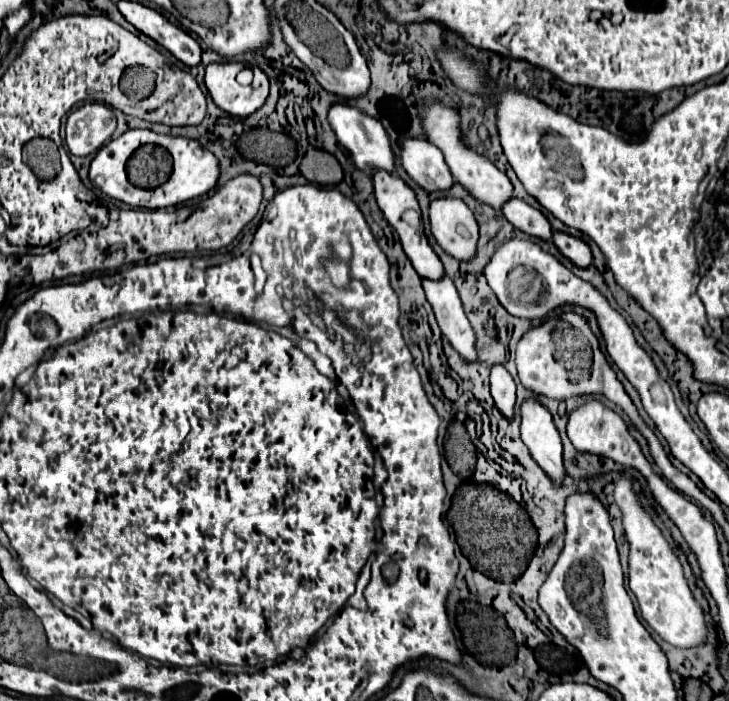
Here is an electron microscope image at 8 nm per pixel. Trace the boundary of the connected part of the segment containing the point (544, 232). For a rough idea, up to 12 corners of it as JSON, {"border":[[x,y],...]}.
{"border":[[506,200],[502,214],[514,228],[550,240],[552,228],[538,208]]}

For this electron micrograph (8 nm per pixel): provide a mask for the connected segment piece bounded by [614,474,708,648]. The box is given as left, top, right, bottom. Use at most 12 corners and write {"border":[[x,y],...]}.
{"border":[[632,480],[614,500],[630,544],[630,590],[648,626],[676,648],[708,628],[682,564]]}

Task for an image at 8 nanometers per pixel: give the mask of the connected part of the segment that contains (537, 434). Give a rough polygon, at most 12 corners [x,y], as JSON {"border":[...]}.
{"border":[[538,400],[520,406],[520,436],[554,482],[566,476],[552,414]]}

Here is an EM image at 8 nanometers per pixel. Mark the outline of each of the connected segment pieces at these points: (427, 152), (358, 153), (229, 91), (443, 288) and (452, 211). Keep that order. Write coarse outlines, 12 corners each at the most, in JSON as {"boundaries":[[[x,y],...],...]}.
{"boundaries":[[[422,138],[400,144],[400,166],[424,190],[454,182],[442,152]],[[334,102],[328,122],[354,164],[394,172],[378,120]],[[242,62],[206,66],[214,104],[250,116],[268,96],[268,76],[256,66],[250,86],[236,74]],[[422,278],[442,334],[476,360],[474,330],[454,282]],[[460,198],[430,202],[430,230],[444,252],[470,260],[478,224]]]}

